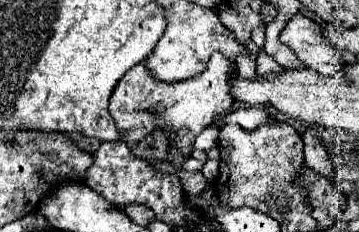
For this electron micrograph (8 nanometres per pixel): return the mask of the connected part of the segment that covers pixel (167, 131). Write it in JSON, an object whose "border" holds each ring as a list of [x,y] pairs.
{"border":[[[219,52],[209,58],[205,72],[181,84],[157,84],[151,76],[145,76],[141,64],[133,66],[115,86],[109,100],[109,114],[121,132],[121,140],[137,158],[173,164],[175,170],[181,170],[185,160],[193,154],[195,138],[209,128],[217,116],[227,114],[231,108],[233,96],[229,96],[227,84],[233,70],[235,64],[229,64]]]}

